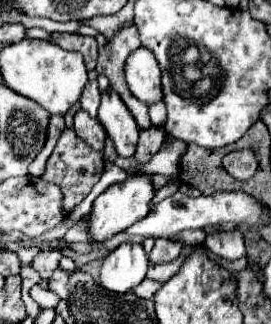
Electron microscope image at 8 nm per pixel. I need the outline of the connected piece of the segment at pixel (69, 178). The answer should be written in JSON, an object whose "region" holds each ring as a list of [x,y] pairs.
{"region":[[[64,129],[58,139],[56,149],[52,151],[52,155],[46,163],[46,173],[42,175],[42,179],[60,185],[60,189],[64,193],[64,209],[72,211],[90,193],[90,189],[98,183],[102,171],[104,171],[102,153],[90,149],[82,139],[78,139],[74,129]]]}

